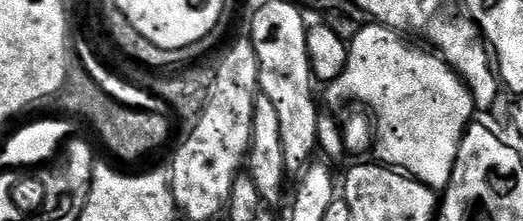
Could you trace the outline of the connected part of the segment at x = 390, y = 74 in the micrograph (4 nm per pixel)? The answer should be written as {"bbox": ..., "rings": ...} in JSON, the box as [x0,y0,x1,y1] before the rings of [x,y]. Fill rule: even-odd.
{"bbox":[326,23,477,191],"rings":[[[367,23],[367,26],[365,26],[355,38],[350,38],[345,71],[340,77],[336,77],[334,81],[326,86],[327,97],[335,105],[343,105],[346,101],[356,101],[356,103],[359,104],[356,106],[362,107],[368,114],[370,114],[373,118],[373,157],[376,162],[400,170],[407,174],[408,177],[415,178],[420,181],[420,183],[427,185],[434,191],[442,191],[446,189],[449,179],[453,175],[453,167],[457,163],[457,151],[461,147],[463,132],[467,130],[468,125],[472,124],[474,117],[471,116],[473,116],[474,113],[477,113],[477,106],[475,100],[471,98],[471,90],[468,89],[467,82],[462,81],[458,73],[456,73],[442,57],[431,51],[422,53],[421,50],[414,49],[411,45],[406,45],[406,43],[399,37],[402,36],[400,36],[396,30],[387,28],[386,25]]]}

